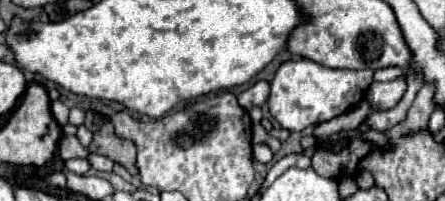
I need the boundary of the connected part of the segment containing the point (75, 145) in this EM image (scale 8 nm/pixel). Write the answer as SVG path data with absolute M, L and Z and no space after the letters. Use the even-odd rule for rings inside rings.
M64 135L60 139L58 151L60 151L60 157L64 161L68 161L68 159L86 159L90 155L90 149L82 147L80 141L78 141L78 137L74 137L74 135Z

